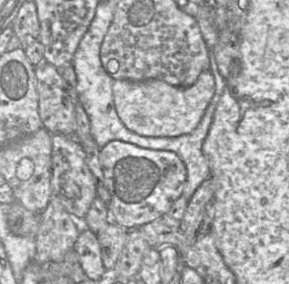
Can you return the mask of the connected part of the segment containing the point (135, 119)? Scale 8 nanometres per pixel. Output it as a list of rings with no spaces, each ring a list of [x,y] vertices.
[[[204,70],[197,81],[188,87],[173,86],[160,79],[142,81],[114,79],[112,92],[116,112],[130,131],[146,137],[175,137],[188,134],[198,126],[214,96],[215,80],[210,70]]]

